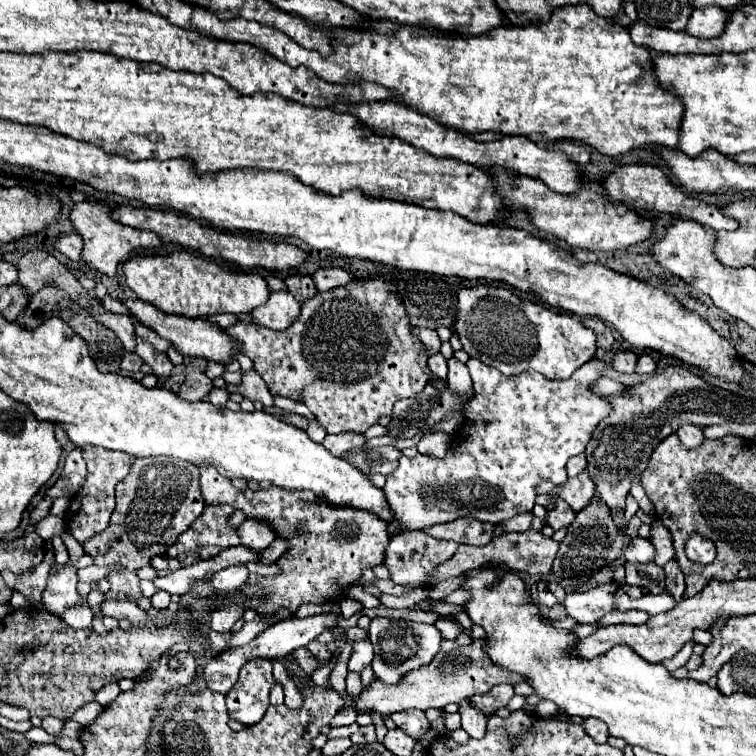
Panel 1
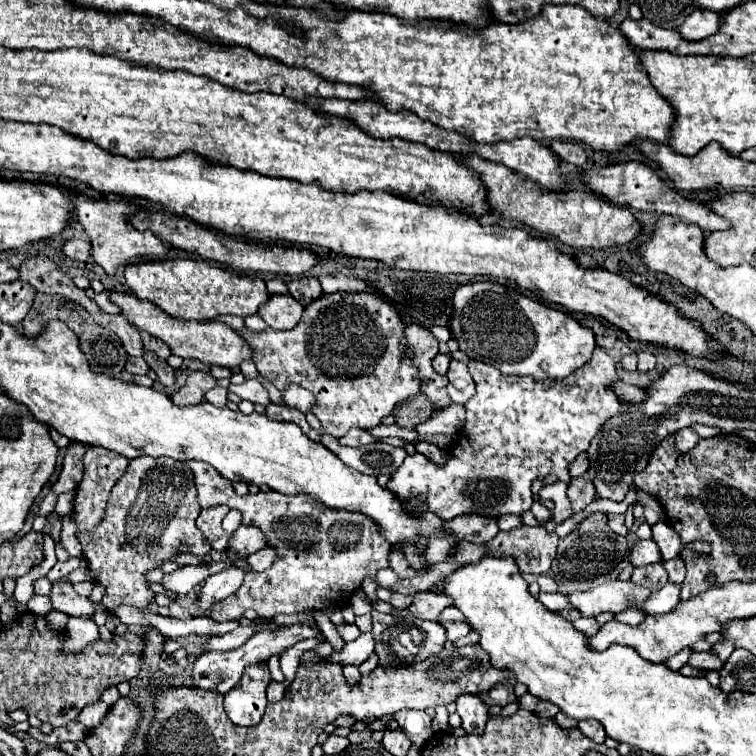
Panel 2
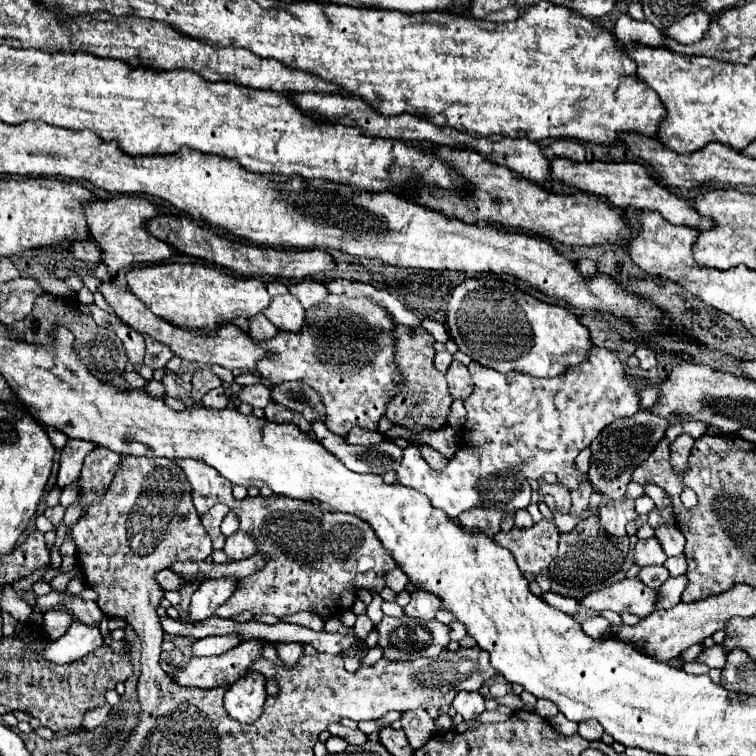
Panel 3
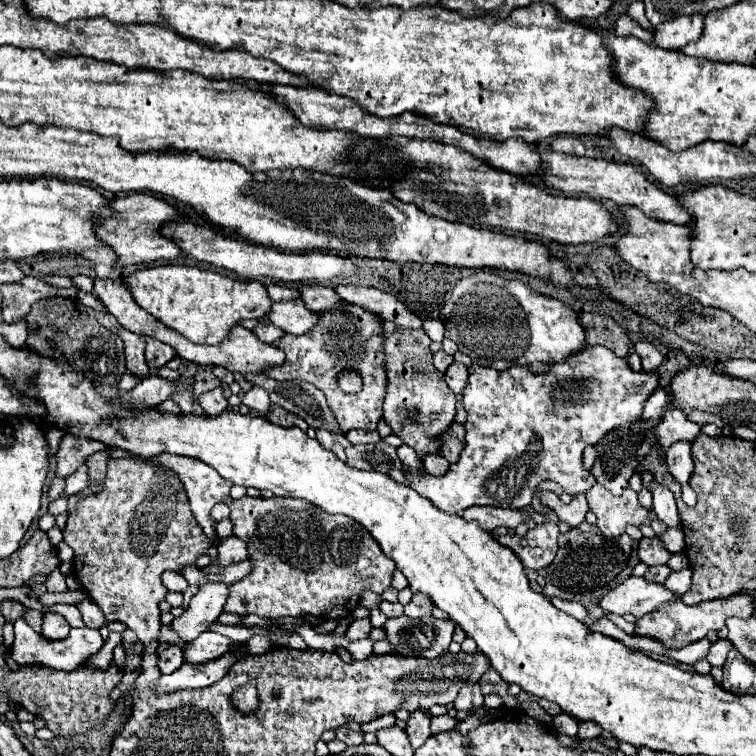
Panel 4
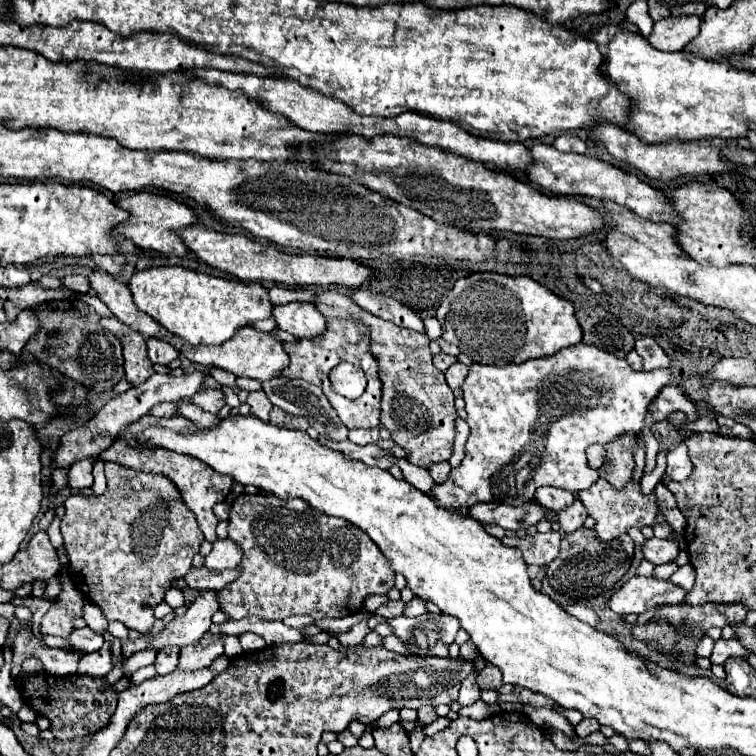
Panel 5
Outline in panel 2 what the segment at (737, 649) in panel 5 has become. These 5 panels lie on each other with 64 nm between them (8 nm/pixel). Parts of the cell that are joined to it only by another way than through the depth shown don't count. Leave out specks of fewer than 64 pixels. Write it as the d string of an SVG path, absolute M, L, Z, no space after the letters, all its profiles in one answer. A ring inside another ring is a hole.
M692 652L690 660L688 660L690 666L694 668L704 668L704 670L720 670L722 668L722 660L718 658L718 654L714 652Z

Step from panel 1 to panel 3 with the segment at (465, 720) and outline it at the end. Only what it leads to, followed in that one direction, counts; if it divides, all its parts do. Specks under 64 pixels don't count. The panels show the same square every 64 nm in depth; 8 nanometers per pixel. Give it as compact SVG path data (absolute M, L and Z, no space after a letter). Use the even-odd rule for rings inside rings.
M460 690L452 702L458 714L464 716L464 720L472 720L484 712L484 696L480 692L468 692Z

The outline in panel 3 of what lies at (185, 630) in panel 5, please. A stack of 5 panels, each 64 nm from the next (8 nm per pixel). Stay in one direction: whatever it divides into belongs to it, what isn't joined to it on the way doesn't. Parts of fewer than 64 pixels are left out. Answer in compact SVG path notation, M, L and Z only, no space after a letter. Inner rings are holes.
M216 578L204 580L198 590L192 594L190 612L180 618L182 624L200 624L212 616L216 616L218 606L222 606L234 592L236 580L234 578Z

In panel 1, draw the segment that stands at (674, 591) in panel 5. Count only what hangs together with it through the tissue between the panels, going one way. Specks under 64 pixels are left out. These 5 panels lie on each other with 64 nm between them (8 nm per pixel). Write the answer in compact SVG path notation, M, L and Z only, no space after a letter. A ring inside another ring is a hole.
M610 582L610 584L590 588L586 592L570 592L566 594L562 604L566 606L568 616L578 620L580 624L590 624L614 610L616 590L620 590L620 584Z

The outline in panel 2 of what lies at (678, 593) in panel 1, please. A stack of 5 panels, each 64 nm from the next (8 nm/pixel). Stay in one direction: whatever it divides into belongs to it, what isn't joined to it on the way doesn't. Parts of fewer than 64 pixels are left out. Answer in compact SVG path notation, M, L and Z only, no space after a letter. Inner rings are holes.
M672 558L672 560L666 560L664 562L664 568L668 570L668 580L670 582L676 582L676 584L682 584L684 582L684 574L686 574L686 566L682 562L682 558Z

